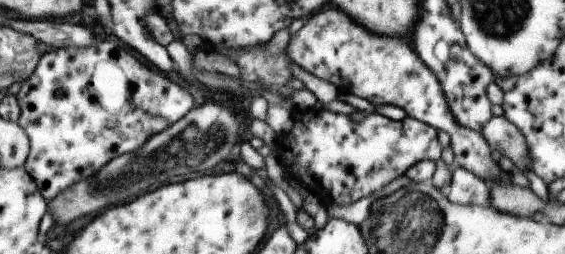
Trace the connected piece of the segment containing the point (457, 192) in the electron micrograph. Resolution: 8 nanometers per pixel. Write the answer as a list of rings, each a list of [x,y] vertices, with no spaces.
[[[454,167],[450,175],[449,191],[447,199],[457,205],[489,206],[489,188],[480,177],[465,171],[460,167]]]

